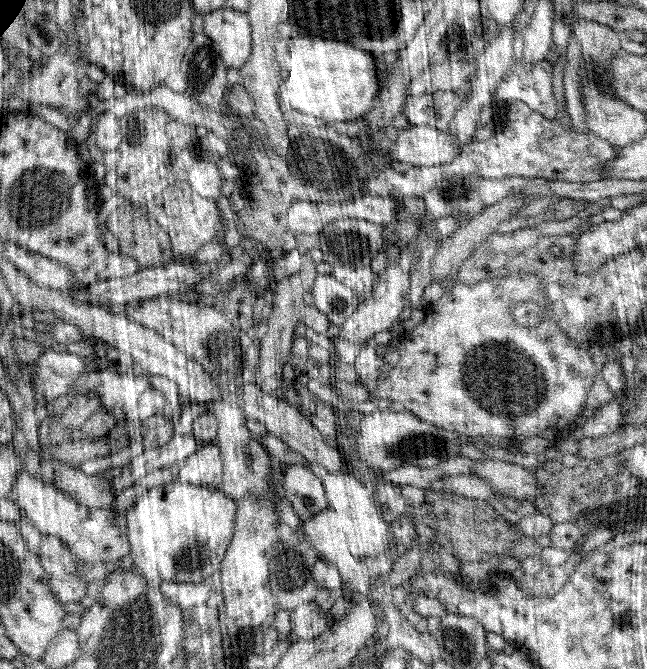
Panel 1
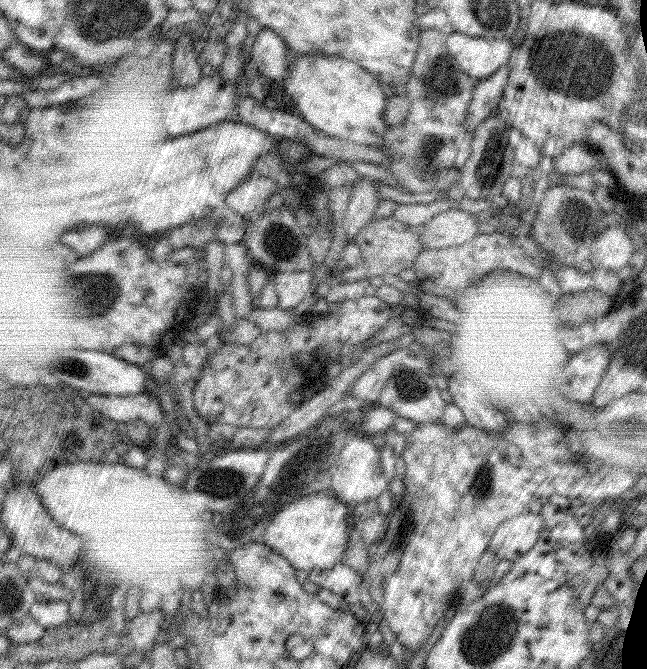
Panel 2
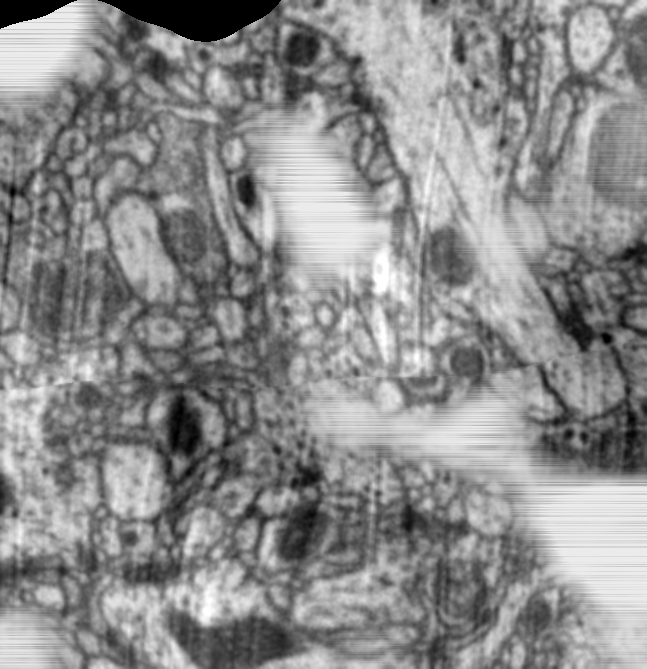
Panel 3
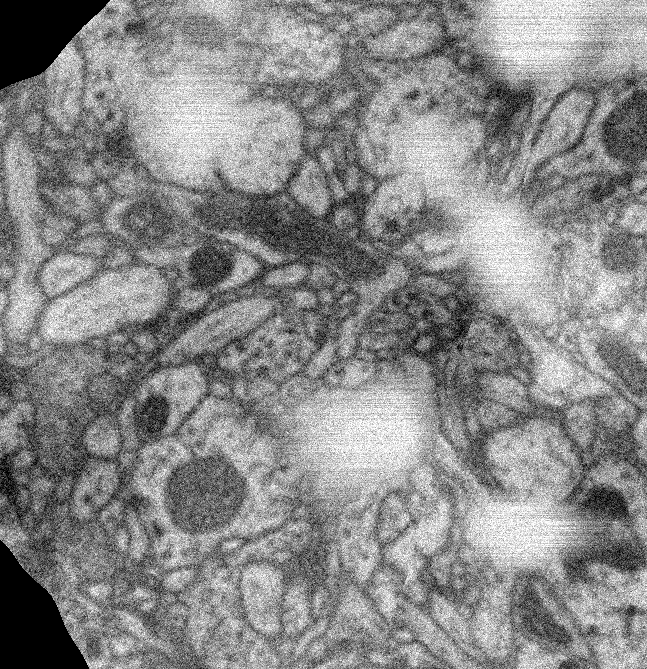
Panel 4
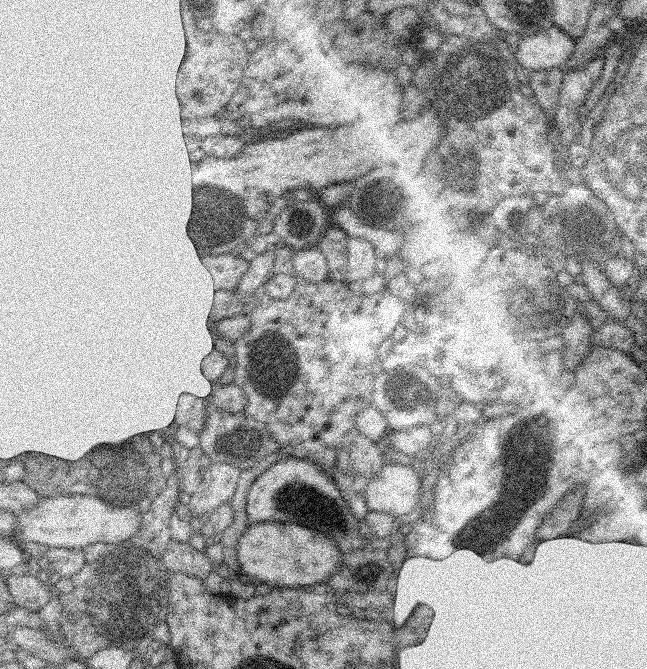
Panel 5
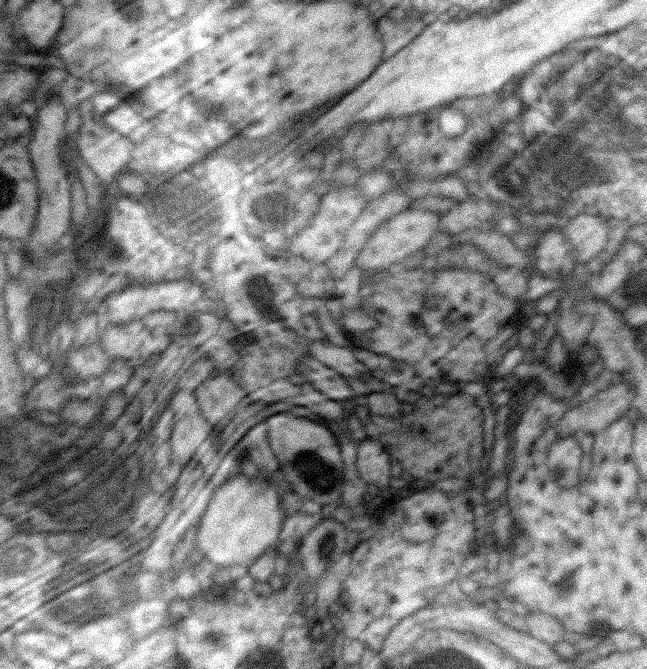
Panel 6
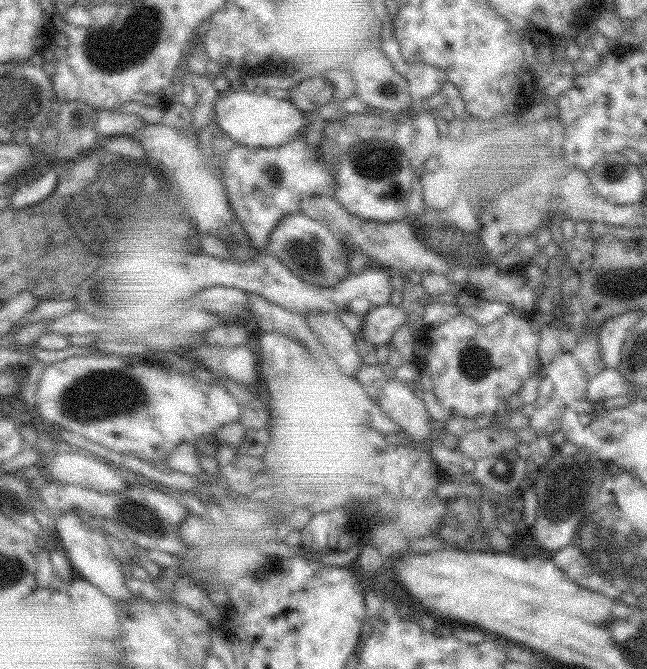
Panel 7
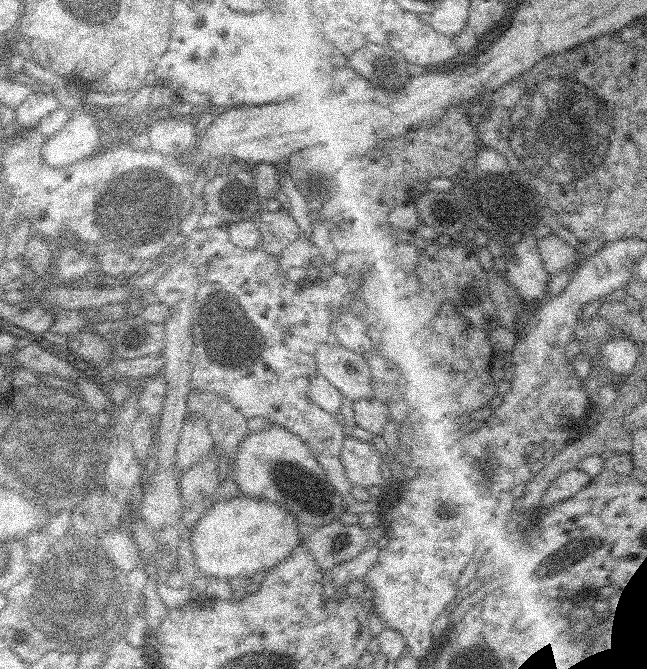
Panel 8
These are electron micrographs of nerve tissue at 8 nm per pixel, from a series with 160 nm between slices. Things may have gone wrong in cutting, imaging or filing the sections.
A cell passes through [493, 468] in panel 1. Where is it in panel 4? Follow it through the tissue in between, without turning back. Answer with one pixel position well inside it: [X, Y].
[96, 482]

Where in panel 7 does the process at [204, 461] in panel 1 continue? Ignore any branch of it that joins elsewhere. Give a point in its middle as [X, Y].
[439, 190]

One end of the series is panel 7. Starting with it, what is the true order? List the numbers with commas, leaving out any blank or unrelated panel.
7, 6, 8, 5, 3, 2, 4, 1

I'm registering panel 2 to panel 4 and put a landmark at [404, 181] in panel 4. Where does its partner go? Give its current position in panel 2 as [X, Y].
[445, 426]

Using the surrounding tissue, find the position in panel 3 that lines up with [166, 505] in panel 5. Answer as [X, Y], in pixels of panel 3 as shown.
[179, 306]

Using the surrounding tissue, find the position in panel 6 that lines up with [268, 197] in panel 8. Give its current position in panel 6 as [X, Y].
[311, 208]

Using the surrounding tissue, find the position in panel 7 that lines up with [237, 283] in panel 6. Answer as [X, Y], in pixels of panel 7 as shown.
[285, 372]

